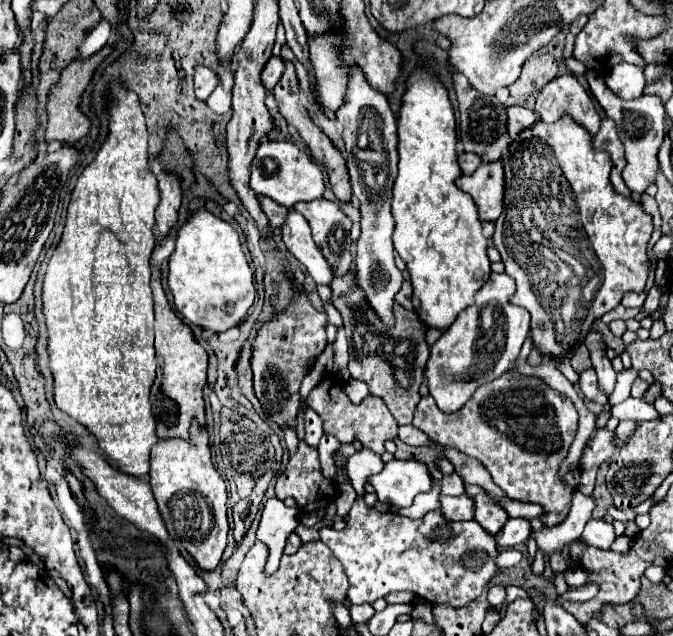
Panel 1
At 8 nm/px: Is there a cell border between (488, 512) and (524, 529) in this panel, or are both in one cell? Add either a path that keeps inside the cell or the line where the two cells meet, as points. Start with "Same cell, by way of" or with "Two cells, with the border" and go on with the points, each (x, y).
Two cells, with the border (495, 537), (498, 535), (498, 532), (501, 532), (502, 526), (509, 519)

